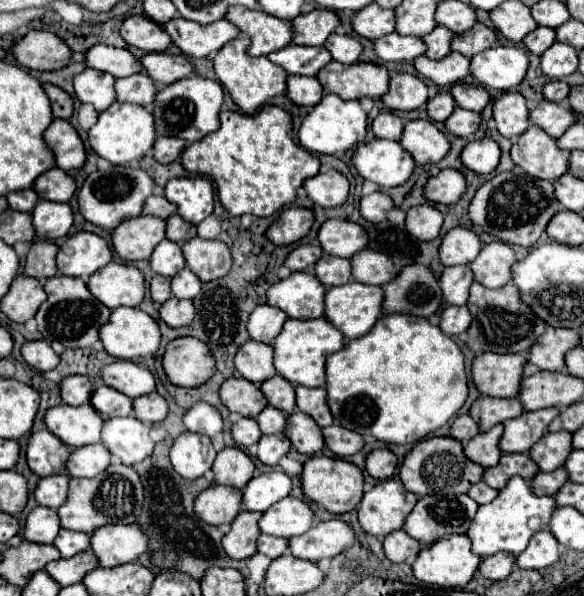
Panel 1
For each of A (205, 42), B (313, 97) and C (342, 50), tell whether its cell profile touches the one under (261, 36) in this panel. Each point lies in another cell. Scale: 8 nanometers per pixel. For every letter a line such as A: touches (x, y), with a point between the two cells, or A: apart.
A: touches (233, 24)
B: apart
C: apart

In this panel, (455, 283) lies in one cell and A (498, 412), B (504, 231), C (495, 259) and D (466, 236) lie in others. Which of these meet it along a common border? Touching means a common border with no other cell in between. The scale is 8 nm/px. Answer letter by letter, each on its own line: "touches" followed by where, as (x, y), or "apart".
A: apart
B: apart
C: touches (472, 272)
D: touches (456, 265)

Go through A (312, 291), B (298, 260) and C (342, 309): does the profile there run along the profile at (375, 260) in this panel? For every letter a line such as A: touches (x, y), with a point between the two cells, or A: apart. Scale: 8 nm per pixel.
A: apart
B: apart
C: touches (366, 283)

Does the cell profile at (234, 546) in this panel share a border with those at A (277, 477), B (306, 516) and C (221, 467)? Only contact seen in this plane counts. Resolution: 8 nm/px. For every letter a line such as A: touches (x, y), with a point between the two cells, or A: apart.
A: touches (251, 510)
B: touches (259, 522)
C: apart

